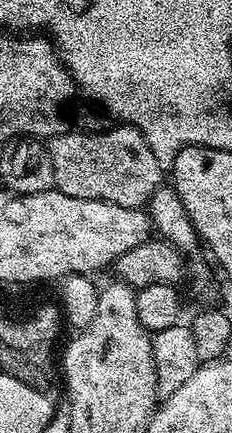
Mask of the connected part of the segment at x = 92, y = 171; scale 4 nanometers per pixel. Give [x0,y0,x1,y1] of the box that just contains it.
[48,124,164,208]

